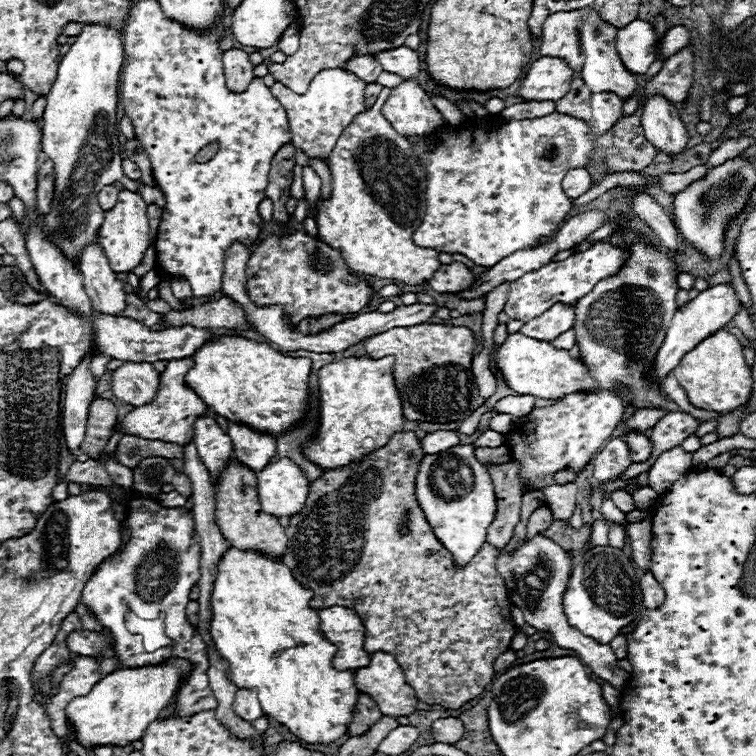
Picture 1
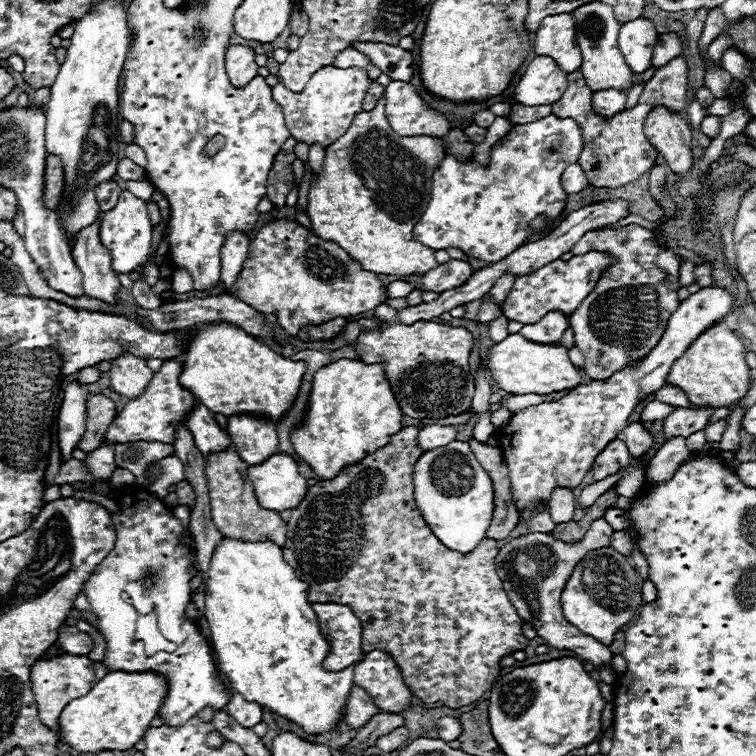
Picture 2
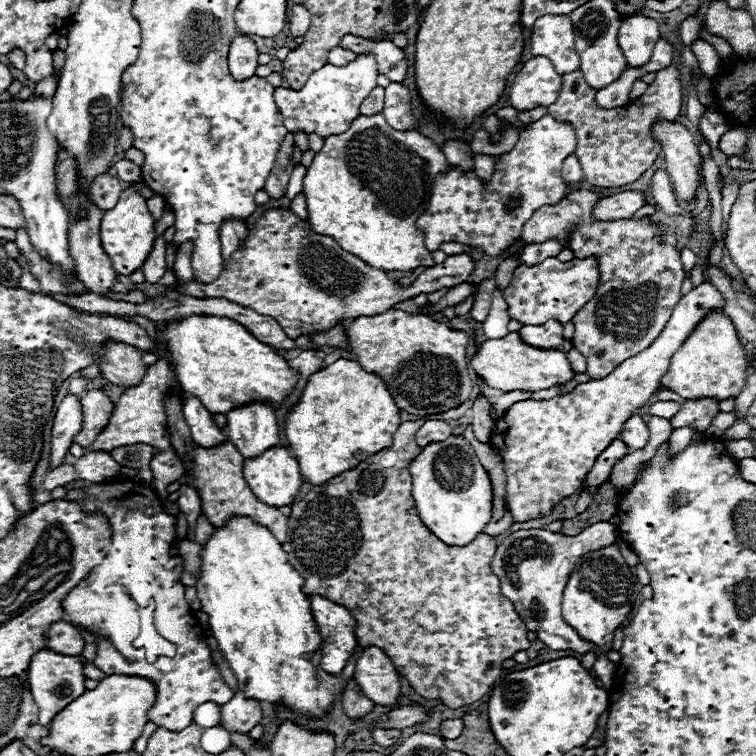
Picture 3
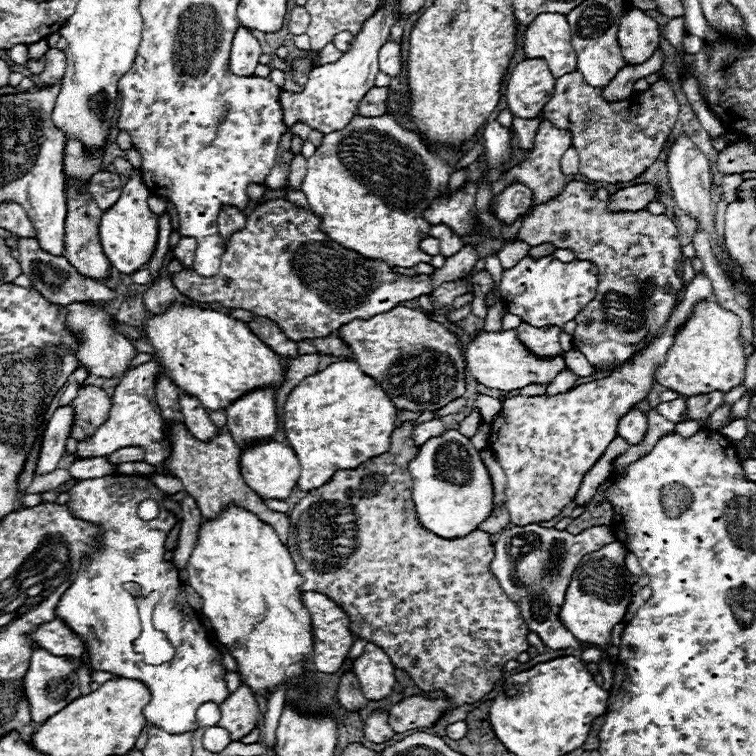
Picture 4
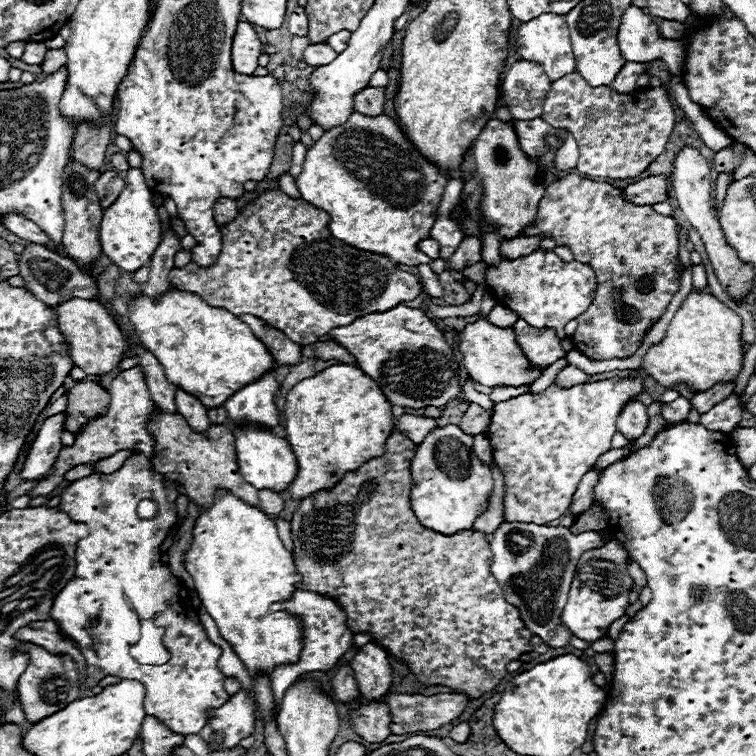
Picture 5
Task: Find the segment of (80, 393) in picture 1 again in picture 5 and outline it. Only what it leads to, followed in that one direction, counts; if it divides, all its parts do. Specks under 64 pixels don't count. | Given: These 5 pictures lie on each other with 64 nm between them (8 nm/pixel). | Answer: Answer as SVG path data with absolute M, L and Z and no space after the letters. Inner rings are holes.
M60 412L60 414L50 416L42 424L42 428L40 428L40 432L38 432L28 456L26 456L24 468L20 472L22 478L36 480L36 478L52 472L52 466L54 466L54 462L62 450L60 438L62 438L64 422L66 422L66 414Z

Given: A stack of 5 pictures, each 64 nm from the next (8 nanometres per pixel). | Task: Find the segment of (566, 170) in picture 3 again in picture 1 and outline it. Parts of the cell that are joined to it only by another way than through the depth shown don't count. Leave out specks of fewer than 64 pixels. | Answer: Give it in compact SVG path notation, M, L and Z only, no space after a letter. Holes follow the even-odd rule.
M574 168L568 170L564 180L562 180L562 190L570 196L570 198L578 198L584 192L588 192L592 188L592 178L588 174L586 168Z

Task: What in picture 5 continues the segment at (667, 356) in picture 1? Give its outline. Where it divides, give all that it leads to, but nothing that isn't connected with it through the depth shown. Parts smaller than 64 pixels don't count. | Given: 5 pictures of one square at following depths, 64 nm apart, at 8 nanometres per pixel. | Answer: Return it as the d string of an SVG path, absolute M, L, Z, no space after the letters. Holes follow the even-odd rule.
M694 266L692 268L692 290L694 292L704 292L706 288L708 288L708 280L706 280L704 266ZM644 374L628 378L608 378L590 384L578 384L572 388L556 388L554 384L542 394L522 394L518 398L500 402L494 406L494 416L488 424L488 440L492 456L498 468L504 472L504 518L508 522L552 522L570 508L574 492L586 472L590 472L596 460L610 450L610 442L616 430L616 418L624 406L644 392Z

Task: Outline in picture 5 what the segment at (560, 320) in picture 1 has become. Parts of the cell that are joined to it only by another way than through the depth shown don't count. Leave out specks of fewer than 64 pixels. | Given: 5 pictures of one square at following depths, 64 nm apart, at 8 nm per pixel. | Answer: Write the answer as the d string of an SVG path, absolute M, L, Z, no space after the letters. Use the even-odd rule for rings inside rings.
M518 320L512 330L516 332L516 340L524 350L526 358L540 368L554 364L566 354L560 346L558 334L552 328L532 328L528 322Z

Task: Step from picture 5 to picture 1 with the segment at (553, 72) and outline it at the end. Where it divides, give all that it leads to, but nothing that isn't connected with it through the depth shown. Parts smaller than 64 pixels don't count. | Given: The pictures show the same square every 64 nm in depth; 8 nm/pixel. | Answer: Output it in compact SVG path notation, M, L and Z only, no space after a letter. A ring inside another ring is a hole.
M580 10L550 14L544 22L540 52L542 56L554 56L568 62L574 72L584 66L584 52L580 46L582 14Z

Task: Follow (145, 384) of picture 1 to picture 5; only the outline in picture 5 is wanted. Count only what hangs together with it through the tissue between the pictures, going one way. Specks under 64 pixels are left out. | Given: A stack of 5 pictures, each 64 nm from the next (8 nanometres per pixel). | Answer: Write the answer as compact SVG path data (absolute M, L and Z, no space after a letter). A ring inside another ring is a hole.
M72 298L70 302L58 304L54 308L58 312L60 332L66 336L66 340L72 346L70 356L76 366L80 366L86 374L96 374L96 376L108 374L120 366L120 362L124 360L124 354L128 350L128 344L126 344L118 324L114 322L114 318L106 312L106 308L100 302Z

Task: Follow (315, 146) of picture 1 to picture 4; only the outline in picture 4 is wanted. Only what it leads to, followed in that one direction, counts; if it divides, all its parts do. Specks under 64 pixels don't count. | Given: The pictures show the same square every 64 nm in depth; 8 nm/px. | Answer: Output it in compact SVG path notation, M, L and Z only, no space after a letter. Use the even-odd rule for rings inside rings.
M386 4L364 24L364 30L356 34L352 48L344 52L344 56L338 62L318 66L310 72L302 92L282 90L278 100L284 110L284 124L292 128L296 122L304 122L322 134L330 134L346 128L350 120L358 114L360 100L366 96L370 88L375 86L374 81L379 72L378 50L382 44L390 40L392 24L394 24L392 4Z

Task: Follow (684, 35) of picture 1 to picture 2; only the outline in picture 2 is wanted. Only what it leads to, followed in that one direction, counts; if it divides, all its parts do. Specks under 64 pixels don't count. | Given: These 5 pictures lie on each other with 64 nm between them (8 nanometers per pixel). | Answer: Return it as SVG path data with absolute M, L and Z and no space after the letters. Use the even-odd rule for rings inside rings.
M674 32L660 34L658 44L654 48L654 64L658 64L658 66L668 64L668 60L680 56L682 48L684 48L684 42L682 42L682 38L678 34L674 34Z

